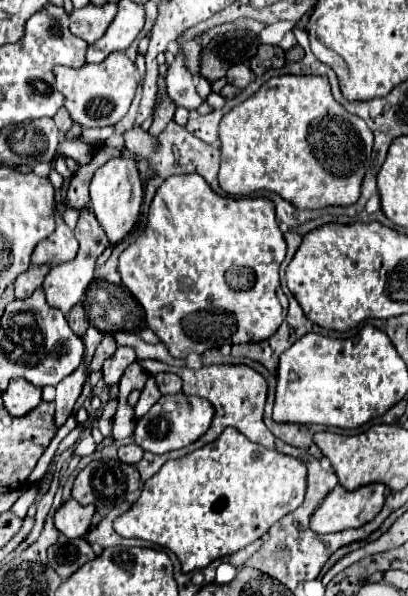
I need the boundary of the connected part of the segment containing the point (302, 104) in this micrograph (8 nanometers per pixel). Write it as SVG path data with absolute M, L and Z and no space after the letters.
M283 74L267 80L251 98L223 116L219 126L221 170L219 184L229 196L245 196L257 190L273 190L295 208L349 206L361 196L361 182L371 164L373 132L367 124L349 114L331 94L327 76Z

